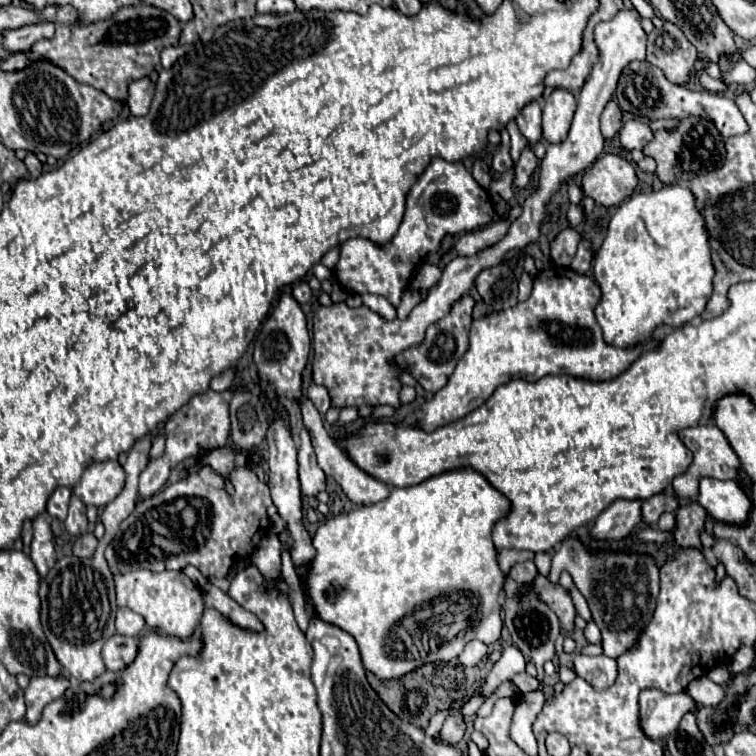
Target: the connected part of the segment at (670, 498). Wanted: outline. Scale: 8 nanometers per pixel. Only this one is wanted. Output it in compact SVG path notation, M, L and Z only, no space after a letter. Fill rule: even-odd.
M657 493L651 499L643 501L643 521L645 523L657 523L659 515L665 511L675 513L679 509L677 495L667 495L667 493Z

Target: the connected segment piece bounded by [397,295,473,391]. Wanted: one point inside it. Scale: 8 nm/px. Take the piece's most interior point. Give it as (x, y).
(432, 363)

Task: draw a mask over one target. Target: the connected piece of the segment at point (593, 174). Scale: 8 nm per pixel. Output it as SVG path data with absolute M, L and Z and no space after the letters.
M607 153L605 157L597 159L591 169L585 169L581 181L583 193L593 197L597 205L613 207L633 193L637 175L633 165L623 157Z

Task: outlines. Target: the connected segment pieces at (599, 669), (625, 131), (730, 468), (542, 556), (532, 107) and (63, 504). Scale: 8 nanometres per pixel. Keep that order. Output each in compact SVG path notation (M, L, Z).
M575 653L573 665L575 665L575 673L579 677L583 677L585 681L589 681L595 689L611 687L615 677L617 677L615 659L611 659L611 657L603 655L603 653L597 655L597 657Z
M627 121L619 131L619 141L625 151L643 149L653 139L653 131L645 121Z
M697 425L697 427L685 427L679 431L679 439L685 443L685 447L693 453L693 463L689 469L673 479L675 493L679 497L695 497L697 495L697 485L701 477L713 477L713 479L735 479L739 473L739 459L735 451L731 449L727 437L713 425Z
M548 552L536 553L534 558L534 563L537 567L538 572L545 577L548 577L549 575L551 561L552 557Z
M537 101L529 103L517 117L517 127L521 131L521 135L527 139L527 145L533 149L539 141L543 141L541 137L541 107Z
M57 487L53 491L53 495L47 501L47 513L51 517L57 519L65 519L67 517L67 507L69 507L69 497L71 497L71 489L69 487Z

